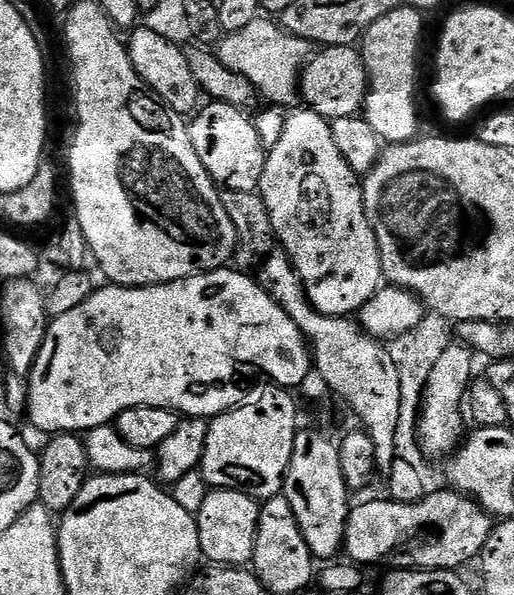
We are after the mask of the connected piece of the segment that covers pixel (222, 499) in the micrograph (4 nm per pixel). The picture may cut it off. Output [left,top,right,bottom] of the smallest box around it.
[195,488,260,568]

